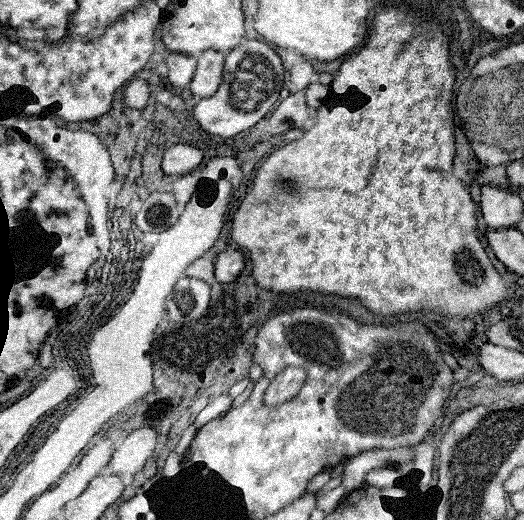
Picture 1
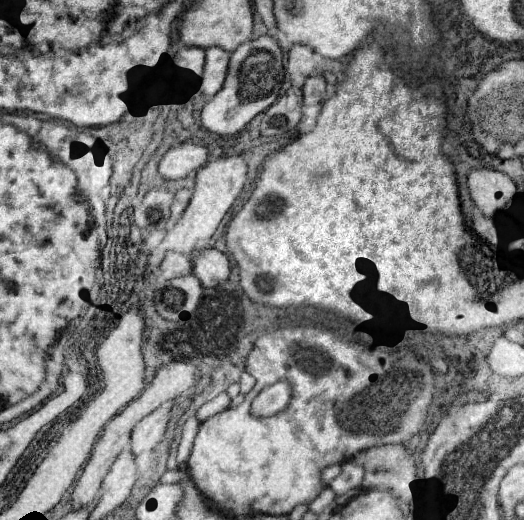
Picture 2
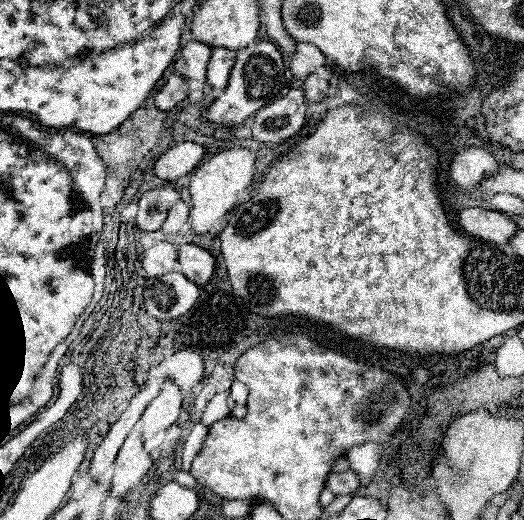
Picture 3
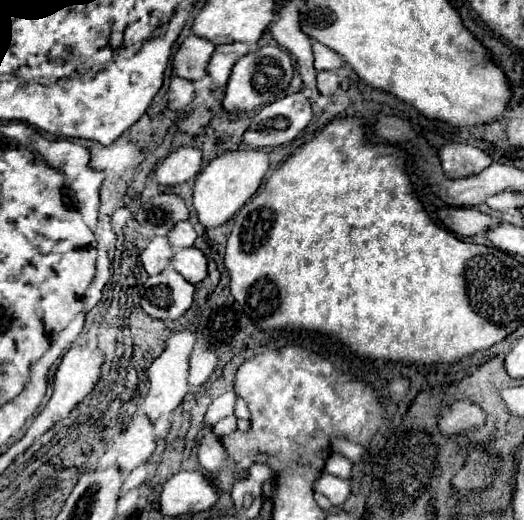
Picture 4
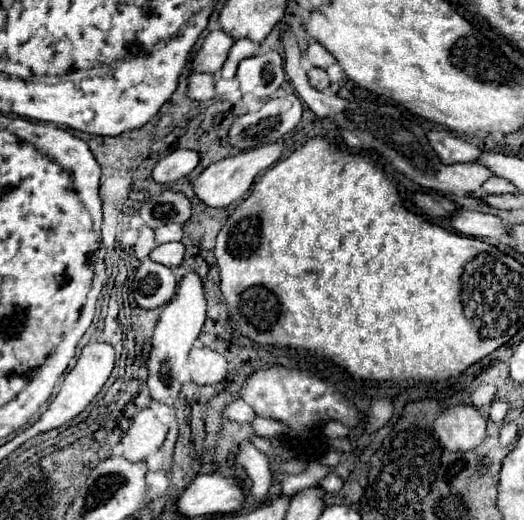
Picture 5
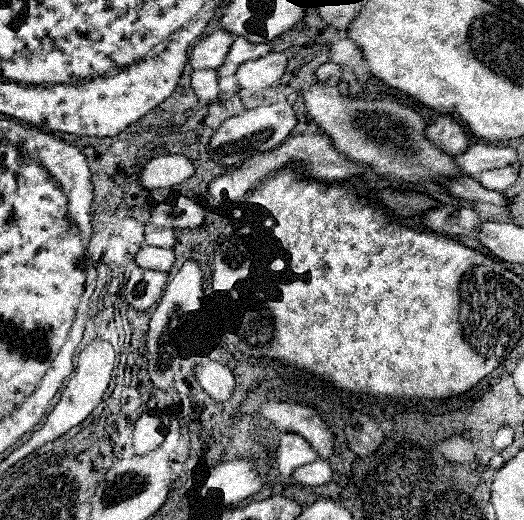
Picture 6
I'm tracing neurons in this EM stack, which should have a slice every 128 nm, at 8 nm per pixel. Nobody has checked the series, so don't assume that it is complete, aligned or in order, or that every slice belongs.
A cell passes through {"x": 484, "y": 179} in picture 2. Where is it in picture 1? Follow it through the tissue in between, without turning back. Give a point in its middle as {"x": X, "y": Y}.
{"x": 501, "y": 209}

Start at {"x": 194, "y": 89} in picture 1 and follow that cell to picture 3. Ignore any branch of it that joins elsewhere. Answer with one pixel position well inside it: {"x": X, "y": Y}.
{"x": 222, "y": 62}

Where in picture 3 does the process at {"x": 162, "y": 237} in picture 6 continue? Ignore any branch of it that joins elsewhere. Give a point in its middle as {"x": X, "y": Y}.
{"x": 178, "y": 217}

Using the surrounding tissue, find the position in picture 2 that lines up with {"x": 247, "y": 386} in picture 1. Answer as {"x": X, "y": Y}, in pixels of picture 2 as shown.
{"x": 243, "y": 387}

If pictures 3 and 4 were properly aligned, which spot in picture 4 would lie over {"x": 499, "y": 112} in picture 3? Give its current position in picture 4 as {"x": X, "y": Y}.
{"x": 499, "y": 118}

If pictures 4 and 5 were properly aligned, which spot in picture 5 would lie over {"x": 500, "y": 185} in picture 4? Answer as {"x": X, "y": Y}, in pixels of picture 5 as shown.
{"x": 501, "y": 179}

